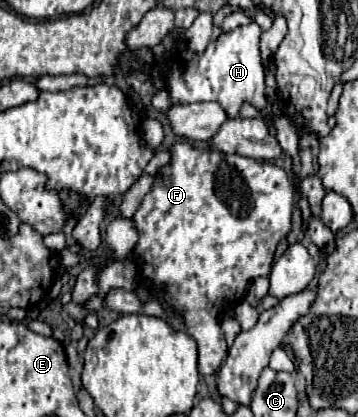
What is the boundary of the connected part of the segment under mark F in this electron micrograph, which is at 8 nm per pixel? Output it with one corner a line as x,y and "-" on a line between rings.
175,143
171,149
171,163
167,167
161,169
163,177
155,181
153,189
145,195
141,207
137,209
137,213
133,215
135,227
139,231
139,241
135,245
135,253
141,257
141,275
145,275
147,279
151,279
155,285
165,285
167,287
167,301
183,315
185,325
189,335
197,341
197,349
199,349
199,373
201,375
213,375
221,361
227,357
227,343
221,331
221,315
227,309
233,309
247,293
249,285
257,279
257,277
267,277
275,259
275,249
279,245
279,241
283,237
287,237
287,233
291,231
291,213
293,213
293,205
295,205
295,187
291,185
289,177
285,175
285,171
273,163
261,163
249,157
241,157
241,155
223,155
219,151
199,151
193,149
187,143

